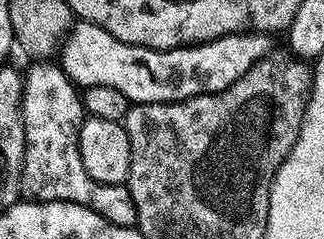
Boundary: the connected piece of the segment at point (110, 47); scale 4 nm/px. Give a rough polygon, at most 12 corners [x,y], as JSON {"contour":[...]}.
{"contour":[[78,21],[60,66],[131,104],[228,89],[271,54],[239,33],[157,51]]}

